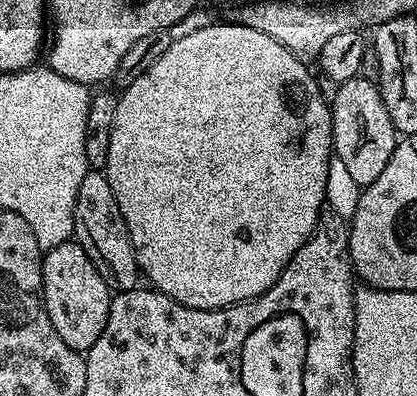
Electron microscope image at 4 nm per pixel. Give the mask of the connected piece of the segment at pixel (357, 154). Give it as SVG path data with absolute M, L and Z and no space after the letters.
M359 76L337 83L335 90L338 91L335 92L334 98L332 94L330 102L334 137L333 157L343 162L358 187L365 188L373 184L380 172L384 172L384 164L388 164L400 138L388 116L388 108L384 108L382 94L371 79L369 82L366 76Z

